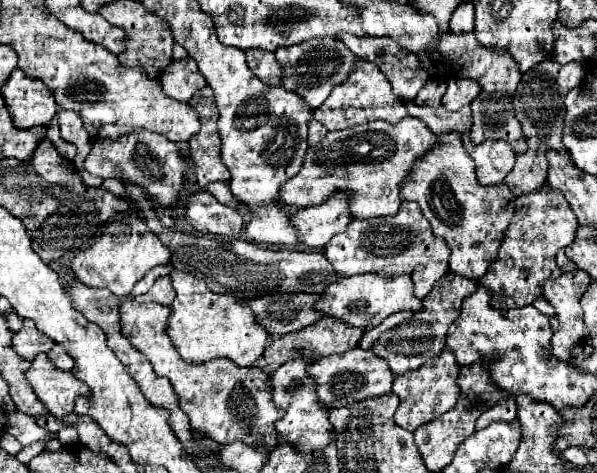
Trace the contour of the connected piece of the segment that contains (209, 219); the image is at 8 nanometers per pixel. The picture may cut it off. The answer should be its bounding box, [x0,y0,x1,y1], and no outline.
[187,192,243,236]

